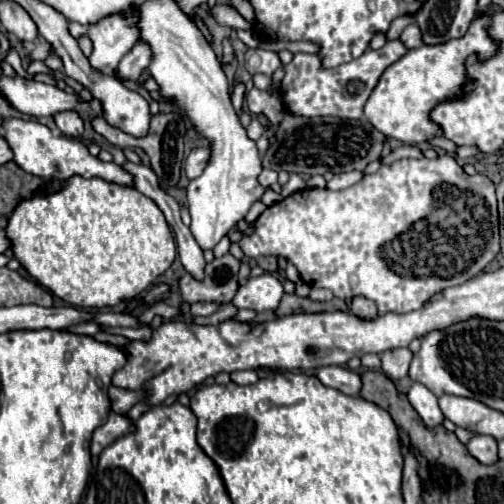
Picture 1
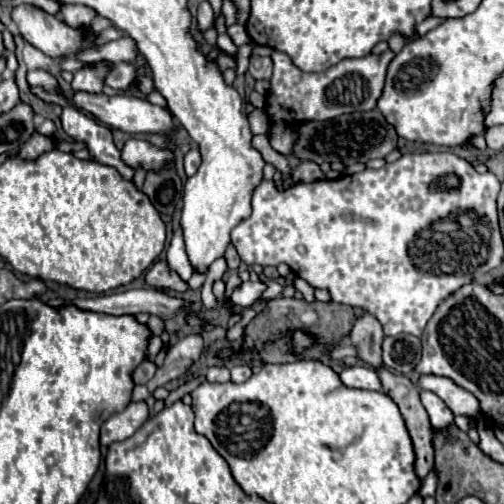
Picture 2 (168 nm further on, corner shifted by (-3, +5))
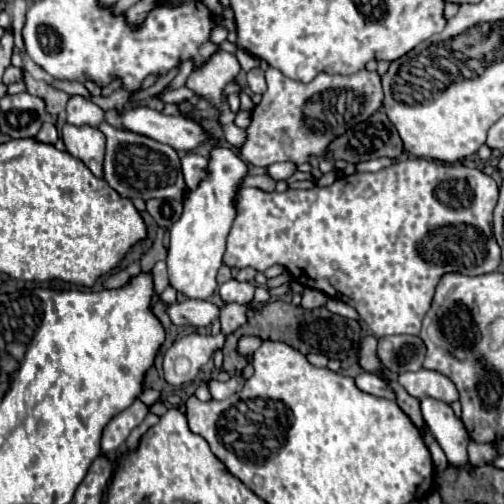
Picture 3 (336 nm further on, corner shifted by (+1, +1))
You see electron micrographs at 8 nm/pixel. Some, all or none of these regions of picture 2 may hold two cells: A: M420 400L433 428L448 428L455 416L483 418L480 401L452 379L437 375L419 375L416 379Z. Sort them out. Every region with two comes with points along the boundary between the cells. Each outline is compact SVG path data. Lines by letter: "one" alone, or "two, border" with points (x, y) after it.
A: two, border (419, 388), (431, 390), (454, 416)

